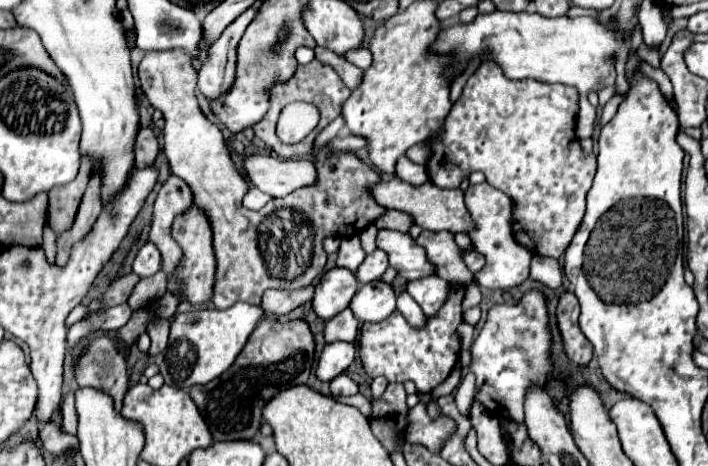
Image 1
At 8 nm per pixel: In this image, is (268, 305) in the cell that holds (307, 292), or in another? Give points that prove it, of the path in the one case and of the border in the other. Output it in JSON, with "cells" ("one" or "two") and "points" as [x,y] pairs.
{"cells":"one","points":[[288,304]]}

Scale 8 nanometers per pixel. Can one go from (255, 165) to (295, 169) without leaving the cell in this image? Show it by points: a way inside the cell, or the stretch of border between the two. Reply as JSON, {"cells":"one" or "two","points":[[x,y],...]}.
{"cells":"one","points":[[275,168]]}

